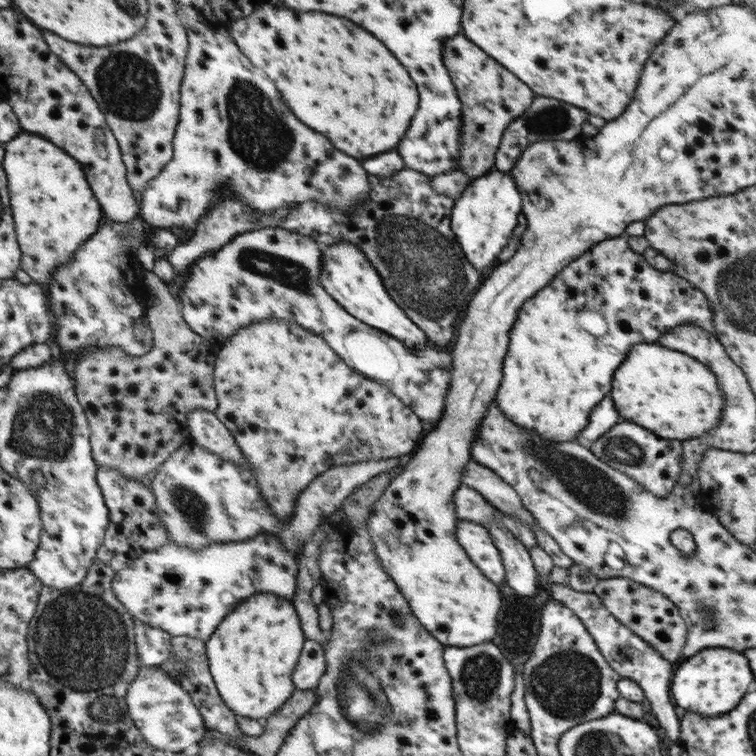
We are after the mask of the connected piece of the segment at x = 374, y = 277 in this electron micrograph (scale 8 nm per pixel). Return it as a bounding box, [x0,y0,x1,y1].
[322,239,431,351]

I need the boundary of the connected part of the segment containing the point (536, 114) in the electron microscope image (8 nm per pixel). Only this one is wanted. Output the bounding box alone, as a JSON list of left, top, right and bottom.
[494,96,589,173]

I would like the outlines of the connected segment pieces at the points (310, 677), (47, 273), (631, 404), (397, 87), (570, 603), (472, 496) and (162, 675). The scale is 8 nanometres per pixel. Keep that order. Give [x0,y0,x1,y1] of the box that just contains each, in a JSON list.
[[294,640,326,690],[5,130,106,286],[612,343,727,441],[231,3,419,158],[548,583,680,726],[455,485,501,524],[127,667,209,752]]

